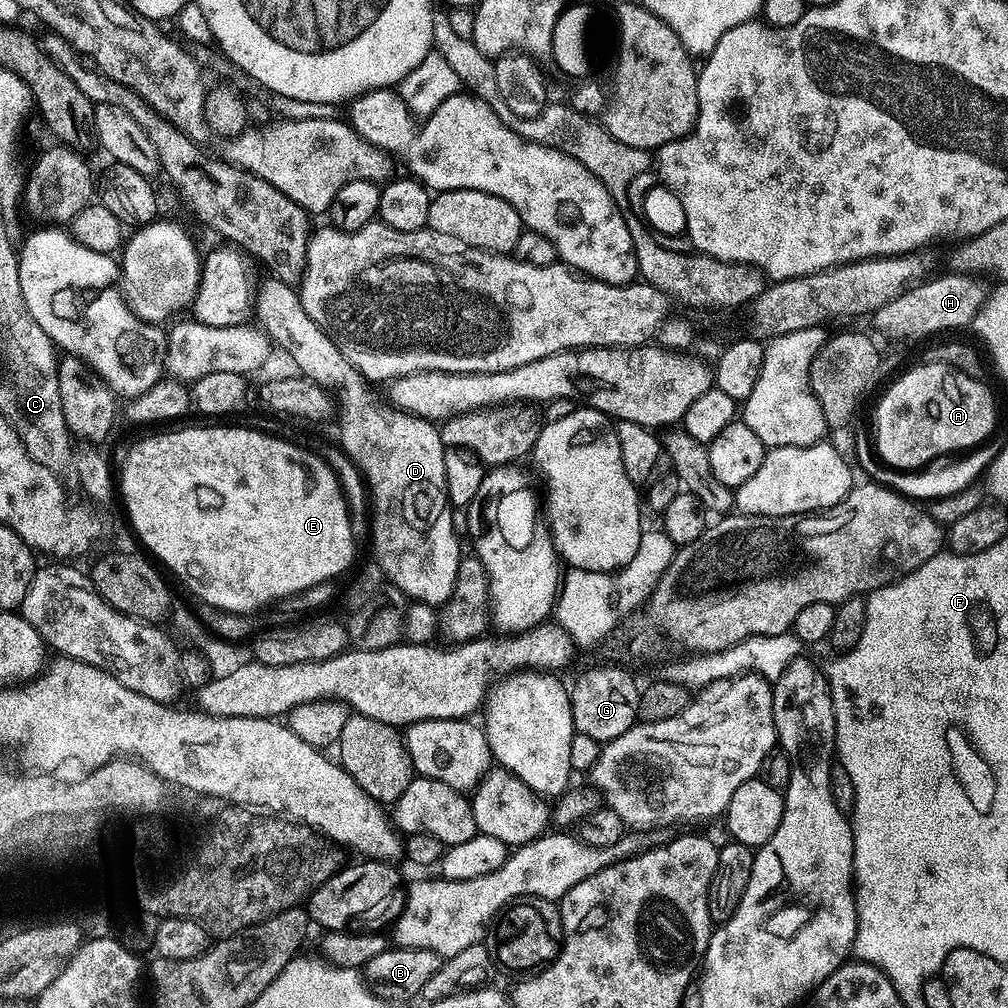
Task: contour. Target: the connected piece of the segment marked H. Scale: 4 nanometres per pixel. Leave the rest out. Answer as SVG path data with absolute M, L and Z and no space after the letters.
M947 274L925 279L903 292L894 302L886 302L870 317L870 323L884 336L892 340L920 340L947 328L968 328L976 311L984 305L986 288L981 281L963 274Z

